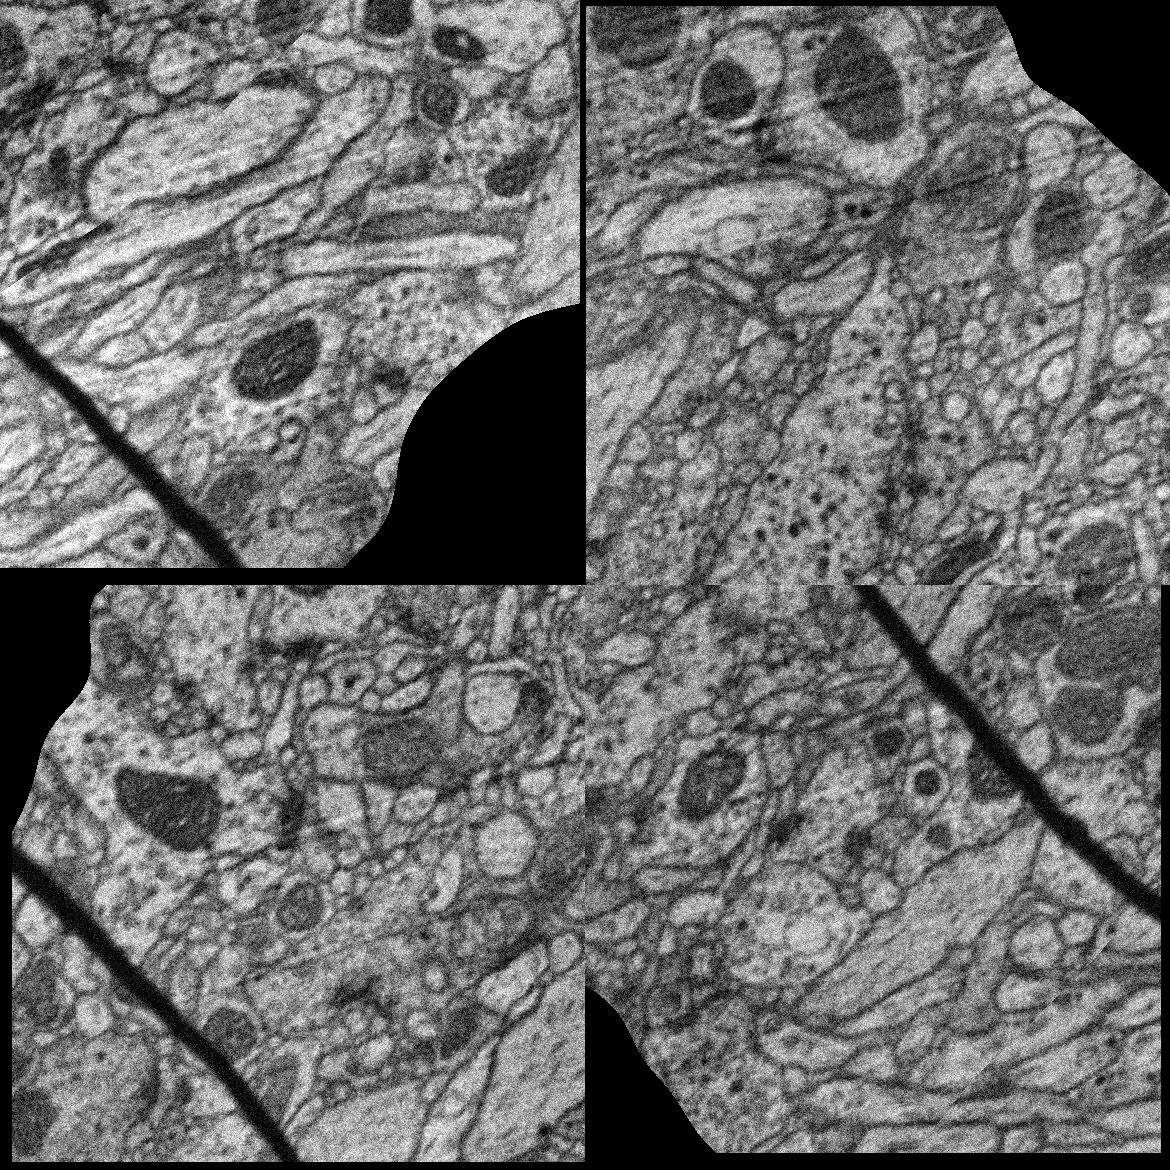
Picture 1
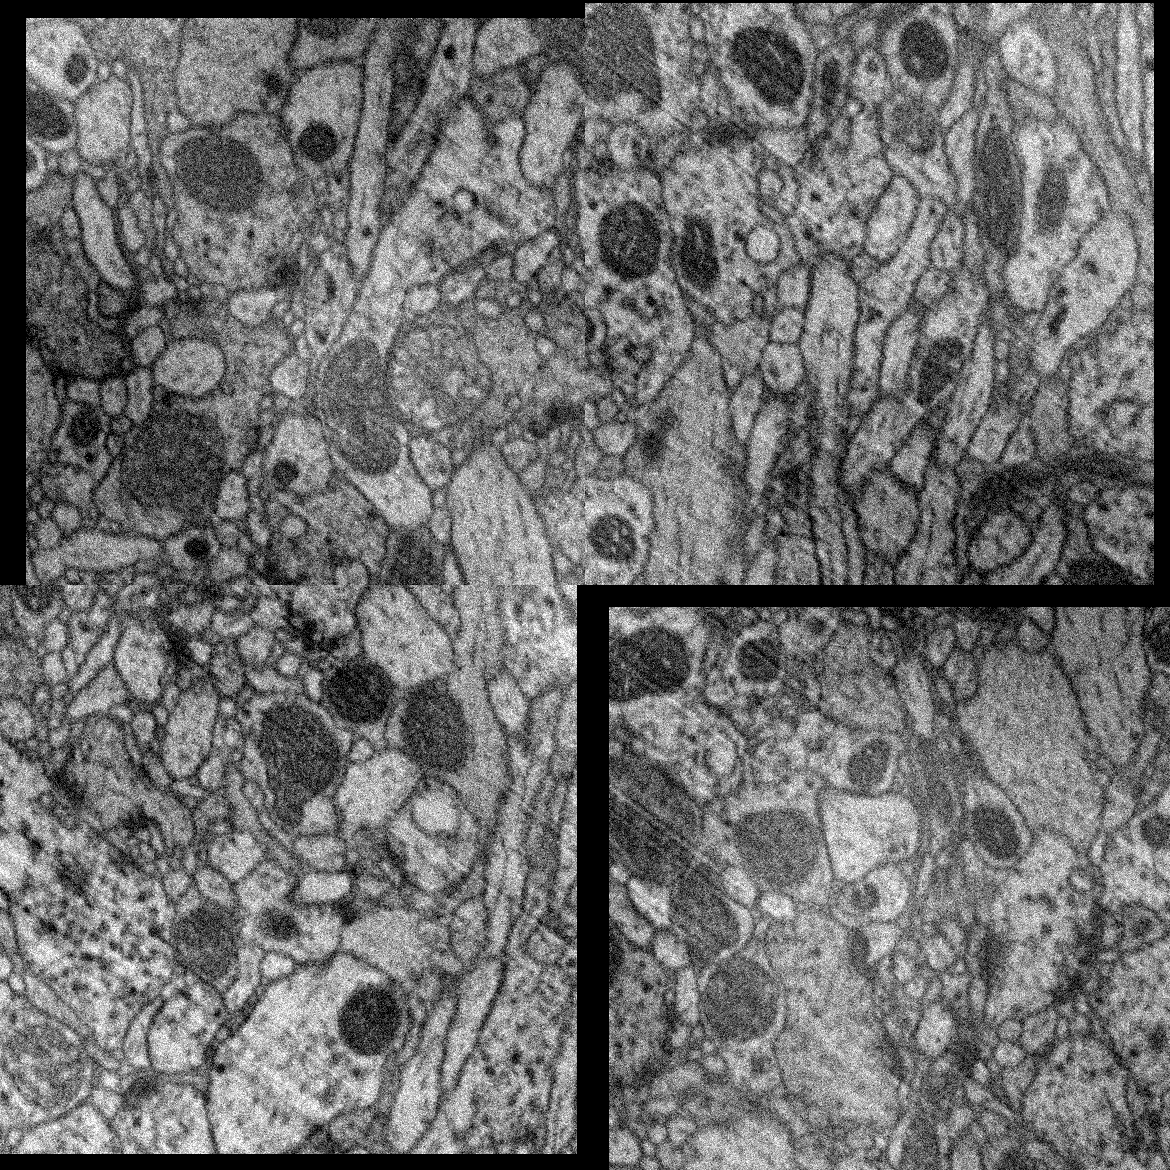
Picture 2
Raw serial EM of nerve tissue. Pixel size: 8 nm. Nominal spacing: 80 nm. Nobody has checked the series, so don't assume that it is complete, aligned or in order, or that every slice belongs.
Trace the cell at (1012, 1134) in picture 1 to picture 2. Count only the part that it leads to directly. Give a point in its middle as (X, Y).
(909, 464)

